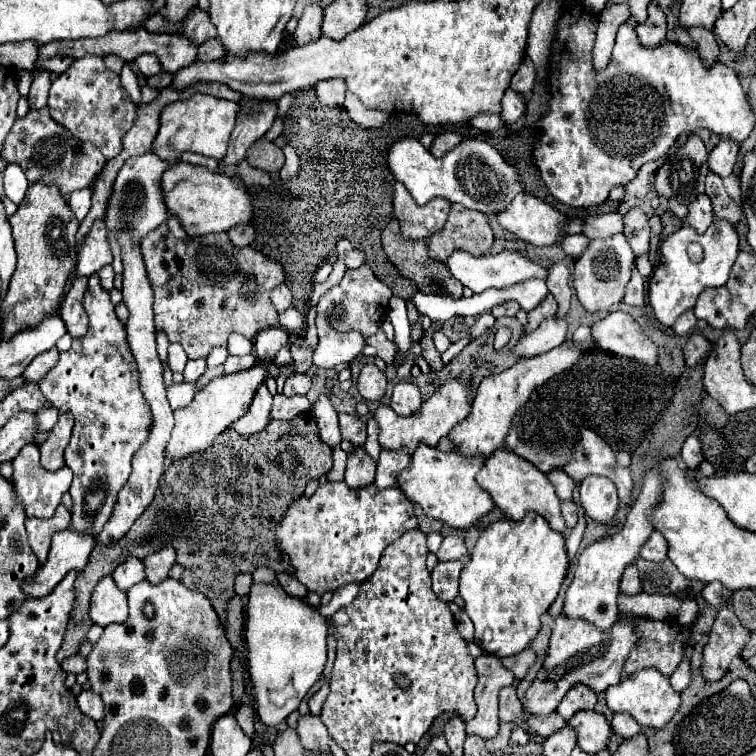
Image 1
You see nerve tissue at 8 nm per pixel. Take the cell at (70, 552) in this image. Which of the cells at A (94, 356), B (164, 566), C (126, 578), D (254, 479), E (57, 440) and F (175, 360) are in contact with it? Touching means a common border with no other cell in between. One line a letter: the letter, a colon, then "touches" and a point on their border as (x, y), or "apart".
A: touches (83, 530)
B: apart
C: apart
D: touches (88, 560)
E: apart
F: apart

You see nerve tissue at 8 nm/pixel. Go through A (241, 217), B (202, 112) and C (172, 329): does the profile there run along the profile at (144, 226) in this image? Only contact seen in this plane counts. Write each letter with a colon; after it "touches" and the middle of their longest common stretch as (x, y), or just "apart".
A: touches (162, 190)
B: touches (160, 157)
C: touches (151, 232)

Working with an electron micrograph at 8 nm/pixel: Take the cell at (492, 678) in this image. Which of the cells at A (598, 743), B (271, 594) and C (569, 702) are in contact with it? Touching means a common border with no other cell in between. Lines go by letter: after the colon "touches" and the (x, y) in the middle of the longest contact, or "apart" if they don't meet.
A: apart
B: apart
C: apart

